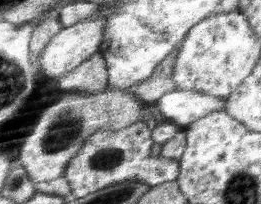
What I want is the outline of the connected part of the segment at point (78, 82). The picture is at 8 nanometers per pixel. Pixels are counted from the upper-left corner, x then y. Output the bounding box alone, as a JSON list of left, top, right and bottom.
[59,51,110,91]

